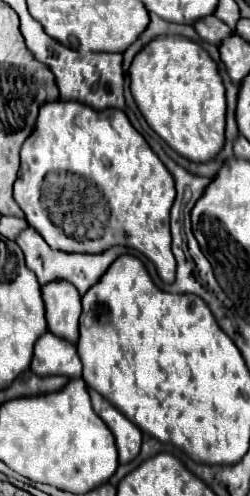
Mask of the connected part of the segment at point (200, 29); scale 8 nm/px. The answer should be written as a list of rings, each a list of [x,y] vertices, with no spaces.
[[[207,16],[203,20],[197,20],[195,30],[205,42],[209,42],[213,46],[219,46],[225,38],[229,38],[233,34],[233,30],[225,22],[221,22],[217,16]]]

